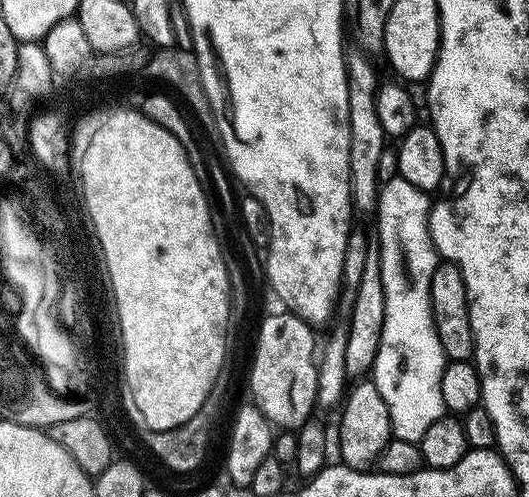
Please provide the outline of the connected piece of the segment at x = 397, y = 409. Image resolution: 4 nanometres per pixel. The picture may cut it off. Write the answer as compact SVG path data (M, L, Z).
M397 175L381 186L376 214L378 213L378 254L382 260L382 282L384 283L384 327L378 354L374 360L372 380L390 416L390 431L397 440L421 442L424 431L436 423L447 412L444 399L440 395L440 379L448 360L440 347L438 332L434 326L434 316L430 310L430 284L432 271L440 264L434 240L430 234L430 211L432 201L422 190L412 187Z

